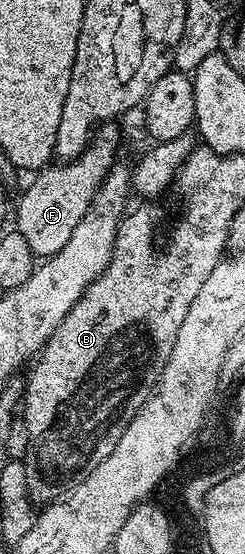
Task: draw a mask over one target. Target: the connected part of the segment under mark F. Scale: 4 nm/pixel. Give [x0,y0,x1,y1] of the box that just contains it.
[16,122,122,257]

